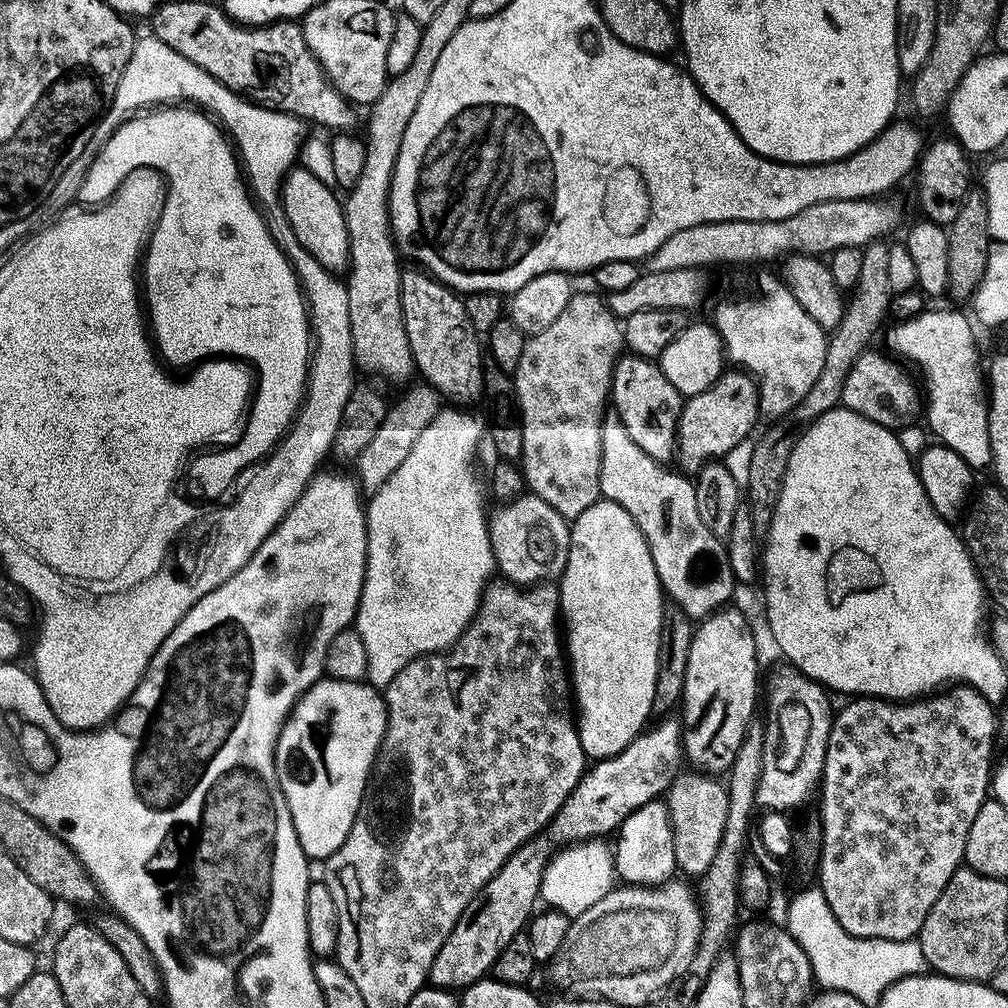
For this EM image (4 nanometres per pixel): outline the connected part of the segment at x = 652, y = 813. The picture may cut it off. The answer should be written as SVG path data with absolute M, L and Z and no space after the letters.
M663 799L646 802L630 818L620 823L614 843L614 872L628 886L659 886L671 879L677 871L674 854L674 834L668 813L668 805Z

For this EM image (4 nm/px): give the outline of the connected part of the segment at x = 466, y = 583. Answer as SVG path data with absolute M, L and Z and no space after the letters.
M448 406L441 410L432 422L418 436L410 454L403 459L402 464L394 474L390 476L377 492L371 493L366 504L368 517L368 558L366 560L366 574L364 585L360 595L360 605L356 611L354 627L362 642L366 642L366 658L368 659L367 683L373 688L385 689L411 660L417 660L420 656L426 656L434 652L444 652L452 647L456 640L468 629L468 624L476 616L476 610L480 607L480 597L484 595L484 589L488 587L497 571L496 559L490 546L490 534L488 533L488 516L484 512L484 498L486 492L480 489L480 480L476 477L476 447L482 444L482 420L471 416L468 410L461 410L456 406Z

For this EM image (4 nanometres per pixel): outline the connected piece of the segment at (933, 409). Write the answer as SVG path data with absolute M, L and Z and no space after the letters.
M930 308L910 319L897 321L897 325L889 330L886 342L894 353L918 365L922 372L926 386L924 418L928 420L929 431L974 470L980 470L987 469L992 463L990 402L986 378L980 368L973 323L967 318L956 310Z

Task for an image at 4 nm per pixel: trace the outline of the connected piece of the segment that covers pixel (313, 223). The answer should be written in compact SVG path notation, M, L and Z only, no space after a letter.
M294 166L288 171L280 185L280 205L286 222L294 230L294 238L298 238L302 250L309 252L329 272L343 273L348 266L349 242L341 197L335 196L337 193L327 179L319 180L310 169L300 167Z

